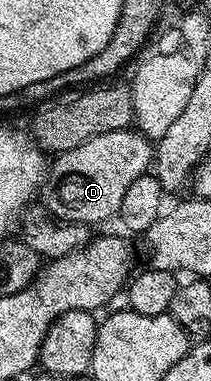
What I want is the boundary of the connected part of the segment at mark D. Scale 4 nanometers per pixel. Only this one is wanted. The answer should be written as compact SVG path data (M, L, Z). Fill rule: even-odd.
M135 129L101 133L97 137L89 137L89 141L77 145L77 149L61 151L54 156L41 199L47 210L61 221L96 225L95 223L109 218L110 215L118 216L122 197L128 191L129 185L142 175L148 174L152 167L153 143L146 135Z

